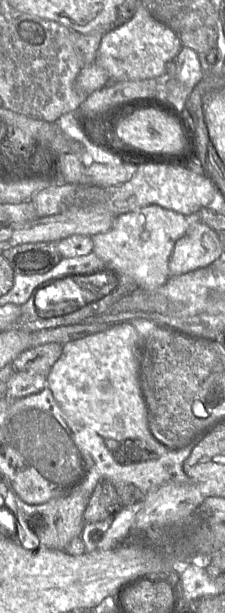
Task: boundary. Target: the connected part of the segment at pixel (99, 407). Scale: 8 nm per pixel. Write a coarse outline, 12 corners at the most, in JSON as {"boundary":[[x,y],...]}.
{"boundary":[[130,323],[63,344],[47,387],[103,439],[149,429]]}

